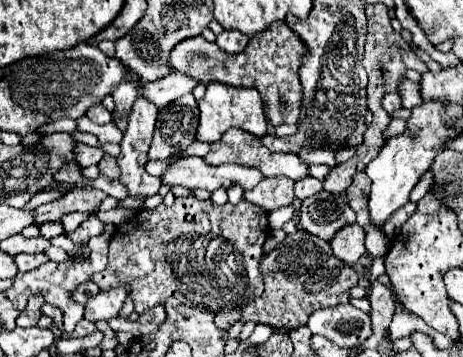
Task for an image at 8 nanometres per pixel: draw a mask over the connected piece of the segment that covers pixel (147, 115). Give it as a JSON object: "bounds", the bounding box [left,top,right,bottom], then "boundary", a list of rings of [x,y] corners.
{"bounds":[117,86,161,198],"boundary":[[[139,86],[139,96],[137,96],[137,102],[133,104],[133,110],[129,116],[129,130],[125,132],[125,136],[121,140],[121,154],[117,156],[117,162],[121,166],[121,178],[119,180],[127,188],[129,196],[133,196],[133,198],[153,196],[161,188],[161,178],[151,176],[145,170],[145,164],[149,162],[147,152],[149,152],[151,138],[153,138],[153,130],[155,130],[155,120],[157,120],[157,108],[151,102],[145,102],[145,98],[141,98],[141,86]]]}

